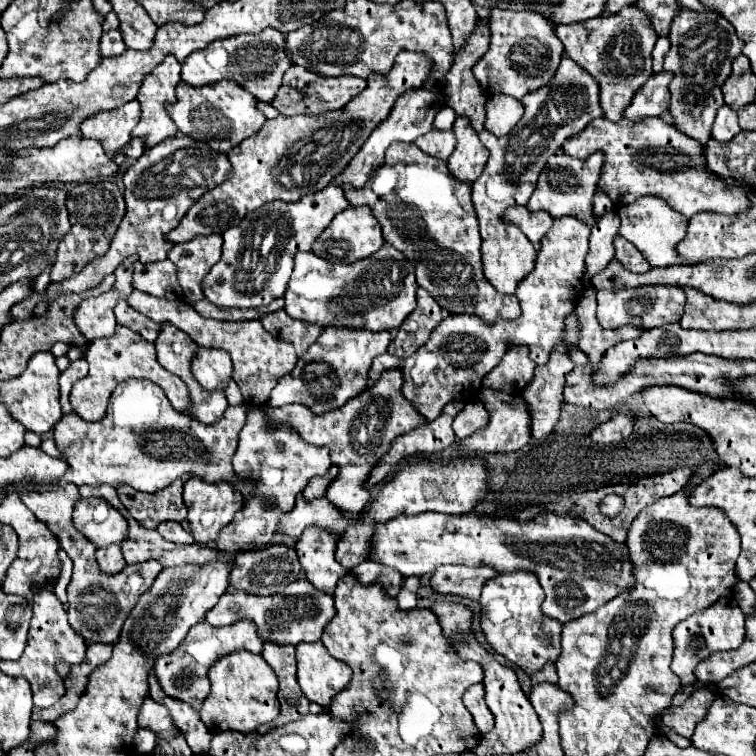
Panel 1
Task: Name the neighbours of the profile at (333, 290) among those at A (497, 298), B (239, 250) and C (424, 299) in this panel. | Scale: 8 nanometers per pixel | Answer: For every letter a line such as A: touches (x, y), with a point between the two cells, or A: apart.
A: touches (408, 258)
B: touches (292, 269)
C: touches (413, 310)

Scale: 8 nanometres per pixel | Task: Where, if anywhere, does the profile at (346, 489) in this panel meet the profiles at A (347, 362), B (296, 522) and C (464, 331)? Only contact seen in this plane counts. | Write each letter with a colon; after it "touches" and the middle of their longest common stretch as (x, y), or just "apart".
A: touches (310, 407)
B: touches (341, 511)
C: touches (407, 398)

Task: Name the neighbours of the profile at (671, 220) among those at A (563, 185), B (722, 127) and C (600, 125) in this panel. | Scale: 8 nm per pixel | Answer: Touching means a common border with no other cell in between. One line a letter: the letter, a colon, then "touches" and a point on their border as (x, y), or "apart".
A: apart
B: apart
C: touches (656, 196)

